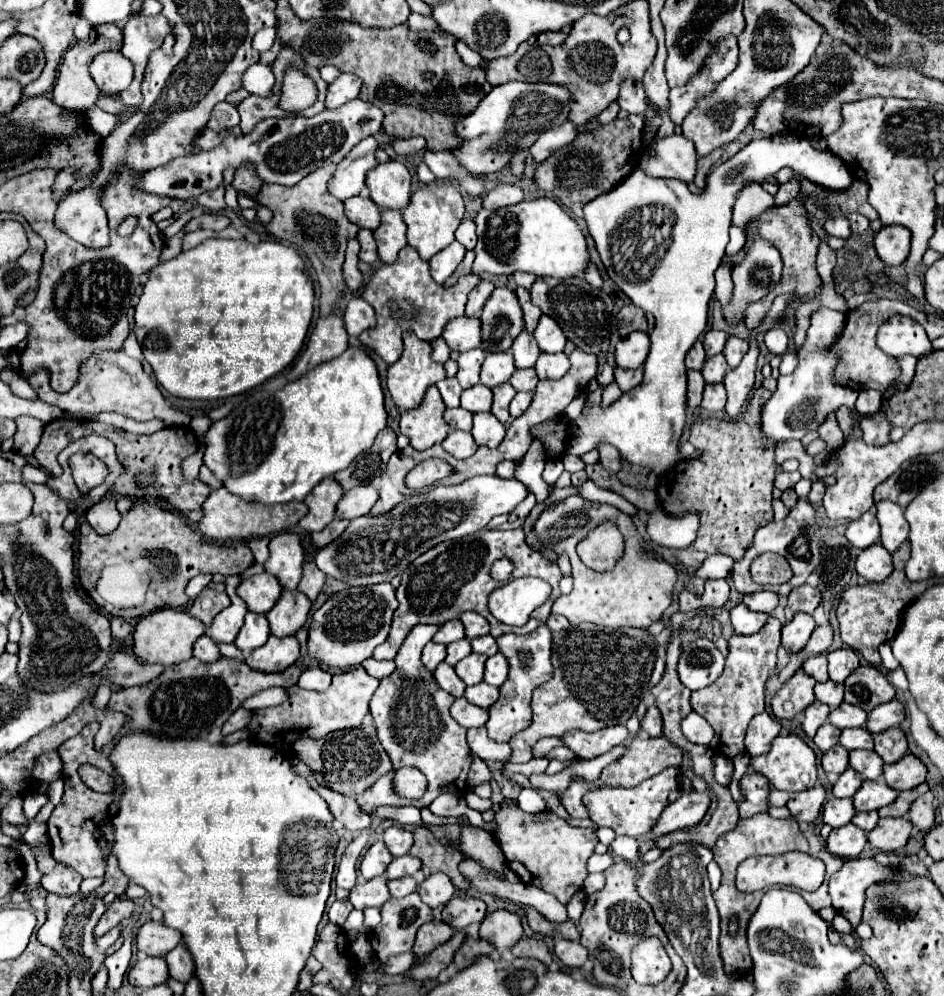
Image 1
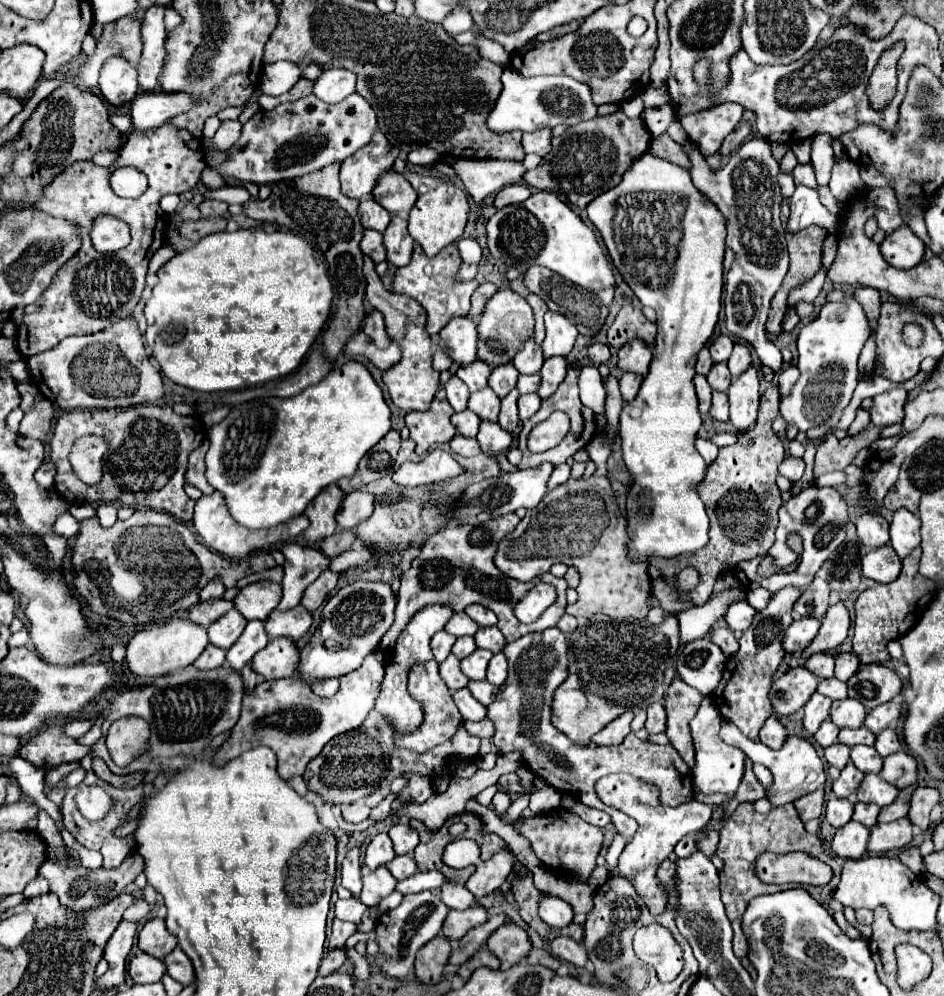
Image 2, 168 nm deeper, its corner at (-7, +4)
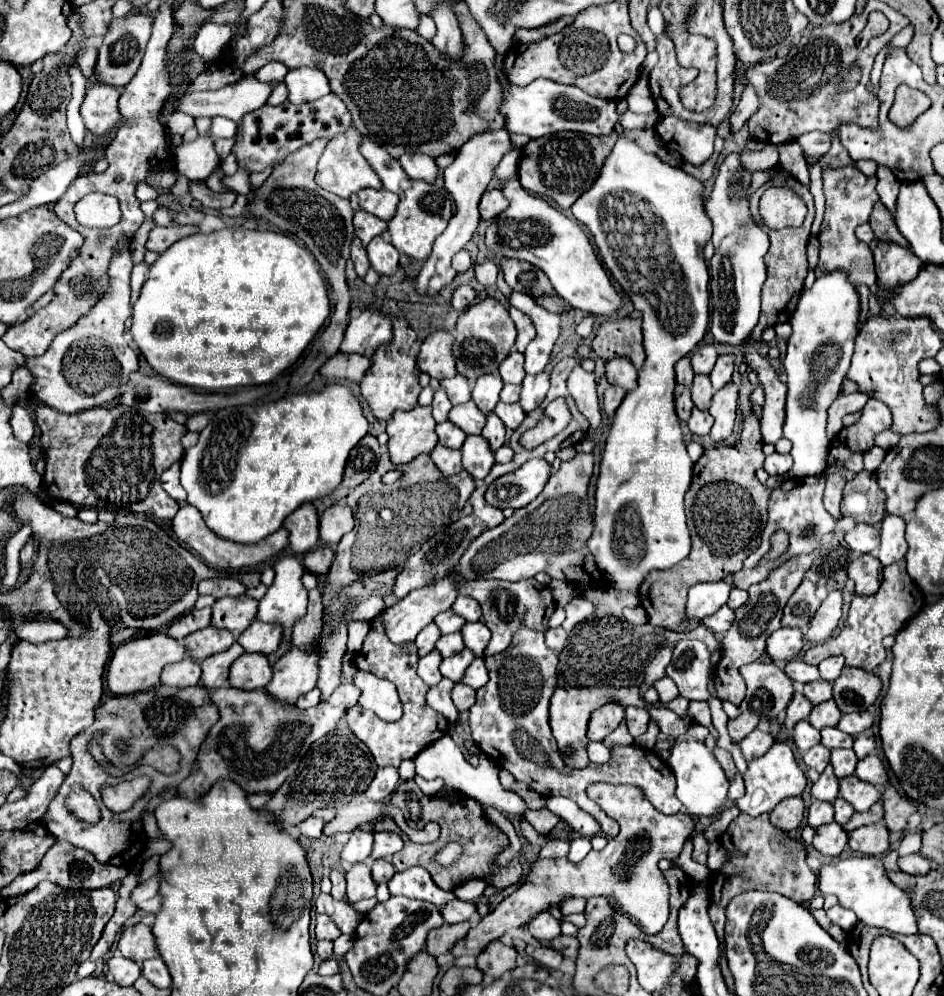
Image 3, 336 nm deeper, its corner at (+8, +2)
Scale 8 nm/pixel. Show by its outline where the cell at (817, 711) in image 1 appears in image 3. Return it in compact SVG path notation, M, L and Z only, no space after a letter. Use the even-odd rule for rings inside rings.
M794 693L792 701L790 701L788 709L786 709L786 721L784 721L786 729L792 731L798 721L802 721L802 719L806 719L810 715L810 711L812 711L812 703L808 699L804 699L802 693Z

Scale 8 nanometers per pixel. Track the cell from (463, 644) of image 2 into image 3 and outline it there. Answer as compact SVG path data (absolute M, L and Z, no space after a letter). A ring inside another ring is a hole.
M456 631L456 633L450 633L450 635L442 635L438 641L436 641L436 649L442 653L442 657L452 657L454 653L460 653L464 649L464 641L462 641L462 633Z

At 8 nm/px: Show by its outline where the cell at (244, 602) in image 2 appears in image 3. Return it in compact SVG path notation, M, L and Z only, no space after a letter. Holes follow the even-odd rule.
M238 595L238 597L222 597L212 605L212 627L228 629L236 637L248 629L258 611L258 601Z

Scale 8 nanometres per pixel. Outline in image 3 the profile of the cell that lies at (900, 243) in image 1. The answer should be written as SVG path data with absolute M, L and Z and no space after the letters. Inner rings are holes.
M878 243L878 247L874 249L874 263L876 263L876 277L878 277L876 299L882 307L880 315L898 317L890 299L894 297L900 285L918 277L922 263L920 259L916 259L916 255L912 255L910 249L900 247L896 243Z

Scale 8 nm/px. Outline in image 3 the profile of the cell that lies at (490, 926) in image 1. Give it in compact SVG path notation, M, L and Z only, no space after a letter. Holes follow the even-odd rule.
M502 941L490 943L478 955L478 969L486 975L492 975L494 979L500 979L506 971L512 971L514 967L516 967L516 951L514 947L504 945Z

